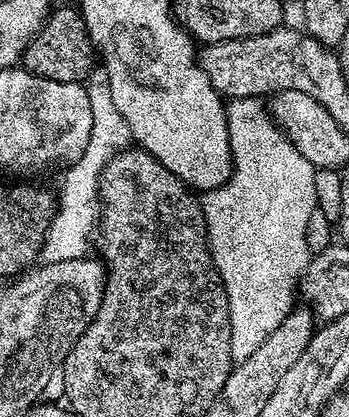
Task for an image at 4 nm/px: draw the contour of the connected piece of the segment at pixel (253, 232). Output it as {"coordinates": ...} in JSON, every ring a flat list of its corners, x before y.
{"coordinates":[[260,98,232,100,228,104,227,110,229,112,227,125,229,126,229,148,233,154,233,173,229,176,229,180,221,187,217,187,213,191,204,192,200,196,200,201,201,212,205,218,205,233,209,237,209,252,213,254,213,264,217,267,217,275,221,278,221,283,225,287,227,301,229,302,231,357,235,361,240,361,251,357,251,353,255,353,255,349,259,349,259,345,263,345,263,341,267,341,267,337,271,337,271,333,275,333,275,329,279,329,281,322,287,318,290,311,294,310,293,291,295,295,305,271,309,267,309,260,311,258,305,230,307,229,307,217,311,217,311,213,318,210,317,194,315,193,315,177,318,170,316,167,313,167,310,161,307,161,307,158,303,157,302,153,299,153,299,149,283,133,281,127,274,122,270,112,267,110,266,104]]}

